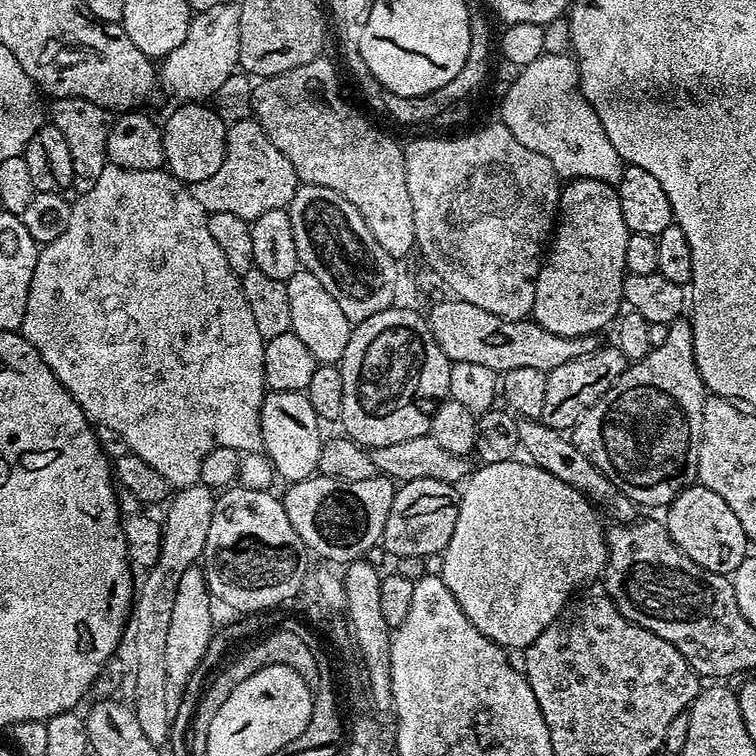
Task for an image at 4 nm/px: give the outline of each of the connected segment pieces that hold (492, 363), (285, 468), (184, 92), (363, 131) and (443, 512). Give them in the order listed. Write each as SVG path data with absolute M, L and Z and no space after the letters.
M459 298L442 299L437 299L432 312L427 313L428 325L432 327L432 333L448 359L453 362L475 362L497 374L518 370L522 366L530 366L530 370L549 372L574 358L582 358L596 351L598 347L595 335L552 334L532 318L507 320L498 314L482 310L482 306L474 306Z
M269 391L260 408L260 425L264 438L263 453L275 468L275 475L285 482L304 480L318 469L322 421L302 392Z
M225 2L222 6L210 6L210 10L205 12L196 12L186 30L186 42L182 42L178 50L170 50L170 54L163 57L159 65L158 76L163 87L165 84L184 102L200 102L215 97L240 63L239 17L240 5L236 2Z
M324 59L261 79L254 92L254 119L266 130L270 142L290 158L290 166L303 183L326 186L346 198L362 214L370 234L378 238L378 246L393 258L401 258L416 248L404 148L344 101L340 76Z
M437 479L405 481L395 491L380 541L381 549L384 548L396 560L402 557L430 558L434 553L443 553L457 525L460 497L453 485Z

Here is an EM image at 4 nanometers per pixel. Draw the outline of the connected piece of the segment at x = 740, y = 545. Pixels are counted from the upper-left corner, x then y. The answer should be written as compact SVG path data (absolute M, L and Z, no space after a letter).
M696 482L694 486L685 486L672 503L667 505L666 523L672 540L681 548L685 556L695 562L697 568L704 572L722 572L732 574L750 554L750 541L742 522L714 490Z

